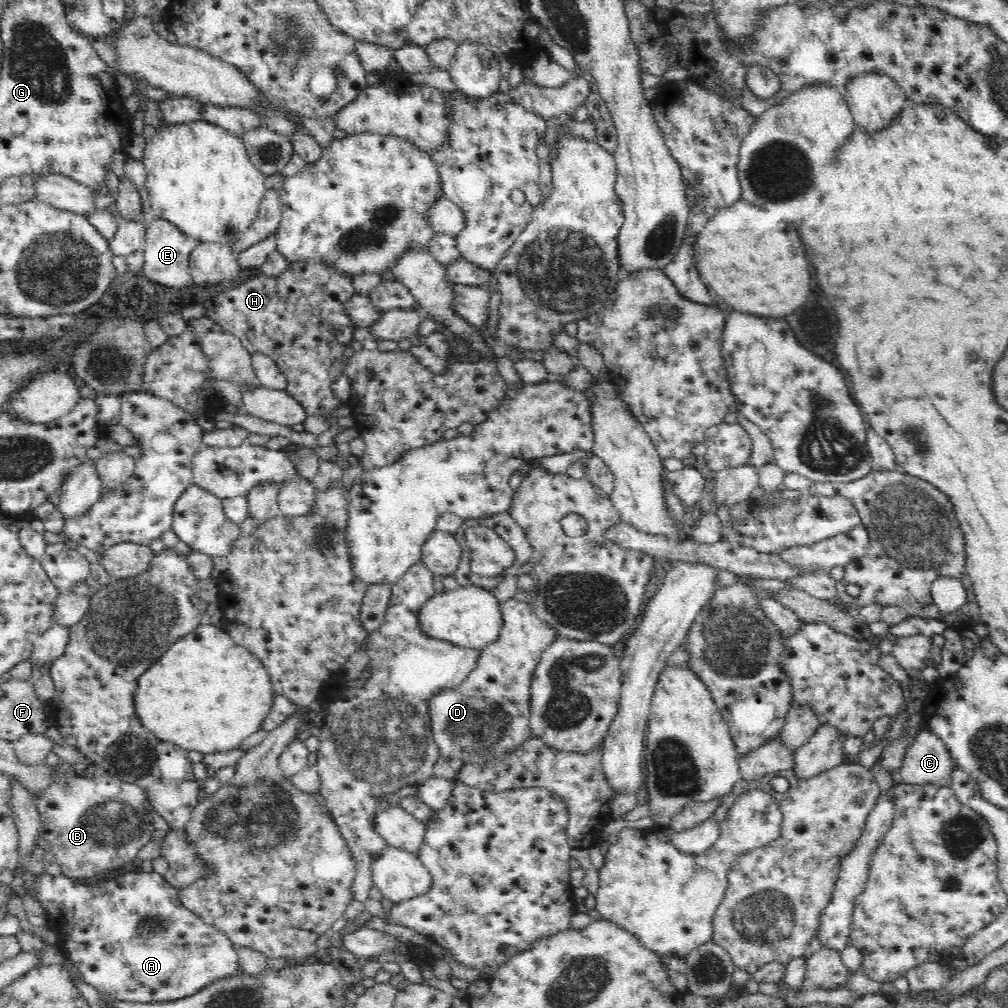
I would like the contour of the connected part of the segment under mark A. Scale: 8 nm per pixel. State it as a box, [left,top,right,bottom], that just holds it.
[28,869,239,1002]

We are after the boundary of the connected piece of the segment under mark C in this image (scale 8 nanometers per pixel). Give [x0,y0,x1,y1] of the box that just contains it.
[901,725,956,788]

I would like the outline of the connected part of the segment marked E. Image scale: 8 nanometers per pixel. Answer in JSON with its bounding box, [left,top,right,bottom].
[141,218,201,288]

